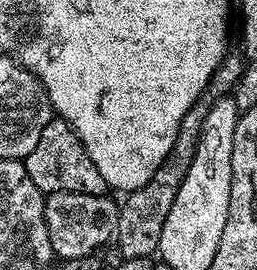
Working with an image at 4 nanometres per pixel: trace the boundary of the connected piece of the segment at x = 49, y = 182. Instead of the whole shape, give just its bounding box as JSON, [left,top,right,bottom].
[25,118,108,196]

